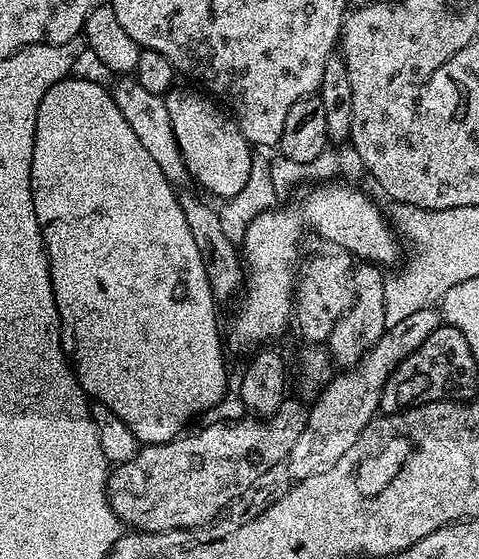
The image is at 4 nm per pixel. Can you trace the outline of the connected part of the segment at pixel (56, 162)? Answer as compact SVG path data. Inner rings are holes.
M68 77L63 82L52 84L52 88L48 88L48 92L44 96L44 100L40 100L40 108L36 112L36 136L34 137L34 155L32 156L32 200L36 208L36 220L42 229L42 243L46 246L46 258L50 262L50 279L52 280L52 288L54 289L54 299L56 300L56 308L58 315L62 321L62 340L66 348L66 353L73 365L74 373L78 375L78 382L82 386L83 391L95 403L106 405L112 410L131 429L132 433L138 438L139 443L147 446L159 446L165 442L179 437L187 429L186 426L193 420L197 414L202 414L205 410L210 410L222 397L226 394L226 358L222 355L222 346L224 350L224 334L218 331L218 310L216 299L209 286L208 274L205 272L205 263L200 258L200 251L196 248L195 239L192 236L191 229L185 220L185 214L181 211L178 203L178 195L176 193L175 183L169 182L165 178L164 172L160 170L155 160L148 156L148 151L140 144L139 137L132 133L132 128L128 128L128 120L124 120L120 108L116 108L114 103L114 95L106 86L90 83L88 80L78 79L76 77Z

